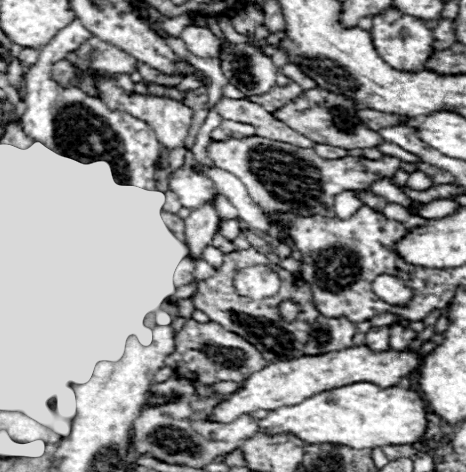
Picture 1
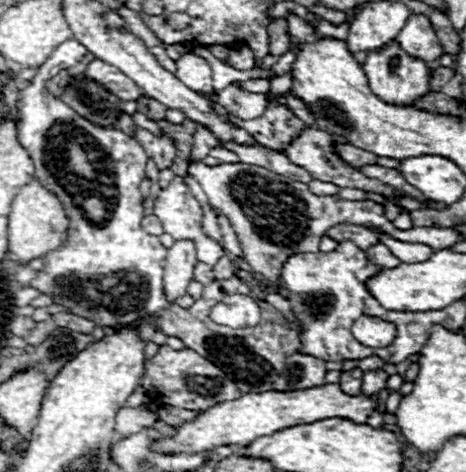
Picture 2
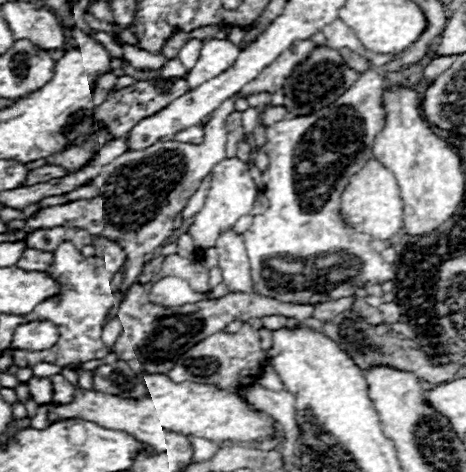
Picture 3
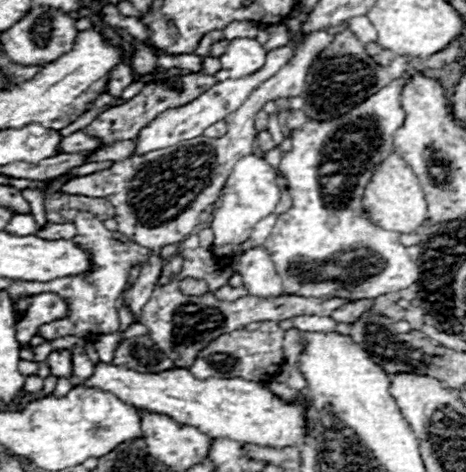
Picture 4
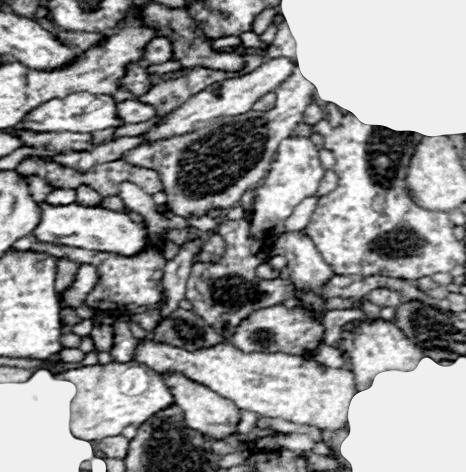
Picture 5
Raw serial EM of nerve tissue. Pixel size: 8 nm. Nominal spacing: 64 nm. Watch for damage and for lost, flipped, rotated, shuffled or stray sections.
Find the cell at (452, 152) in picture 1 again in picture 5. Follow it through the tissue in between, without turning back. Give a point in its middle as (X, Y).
(81, 112)

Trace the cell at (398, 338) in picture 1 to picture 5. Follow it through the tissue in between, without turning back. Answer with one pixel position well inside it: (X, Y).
(103, 335)

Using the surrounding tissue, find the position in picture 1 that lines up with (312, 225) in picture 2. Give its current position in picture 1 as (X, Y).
(326, 190)

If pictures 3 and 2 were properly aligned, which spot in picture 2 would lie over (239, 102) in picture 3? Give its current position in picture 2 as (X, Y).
(171, 120)

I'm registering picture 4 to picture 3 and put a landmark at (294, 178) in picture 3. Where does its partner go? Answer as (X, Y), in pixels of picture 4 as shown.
(318, 175)

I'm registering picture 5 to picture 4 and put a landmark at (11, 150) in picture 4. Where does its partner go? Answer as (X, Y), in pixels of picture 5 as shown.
(57, 120)

